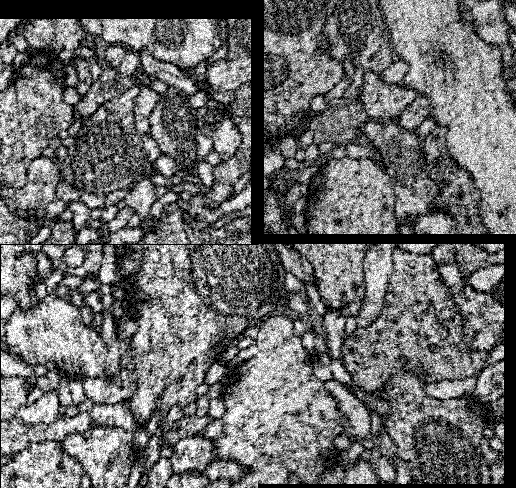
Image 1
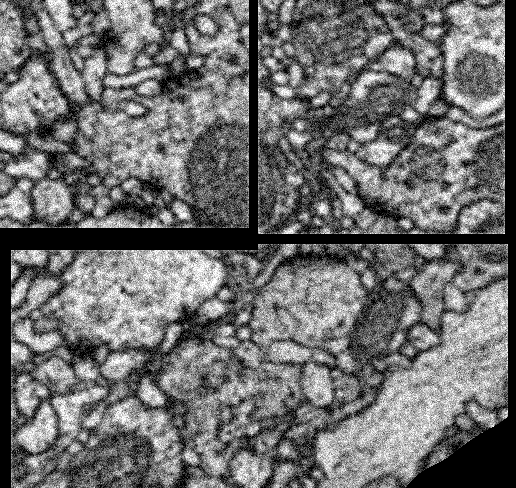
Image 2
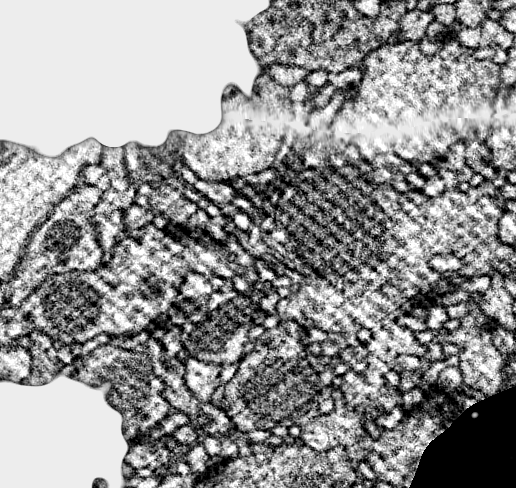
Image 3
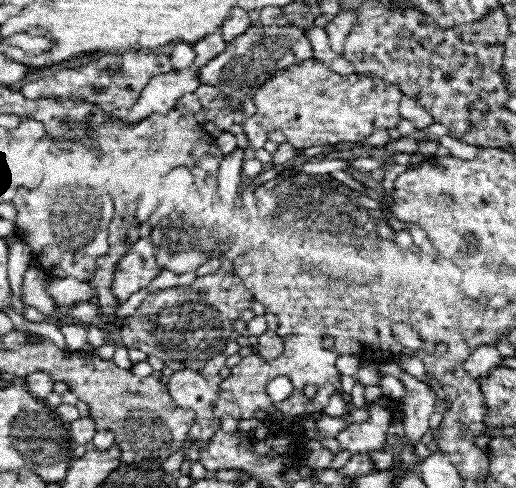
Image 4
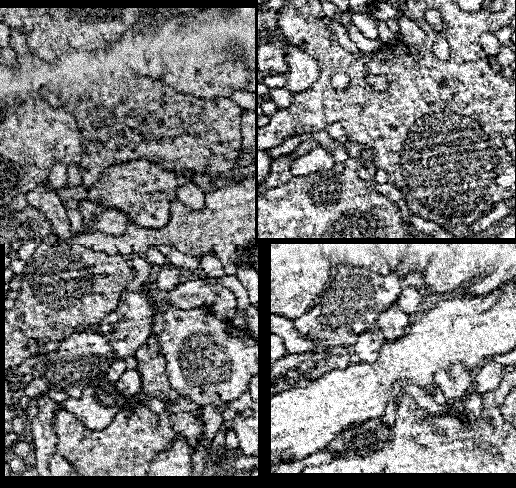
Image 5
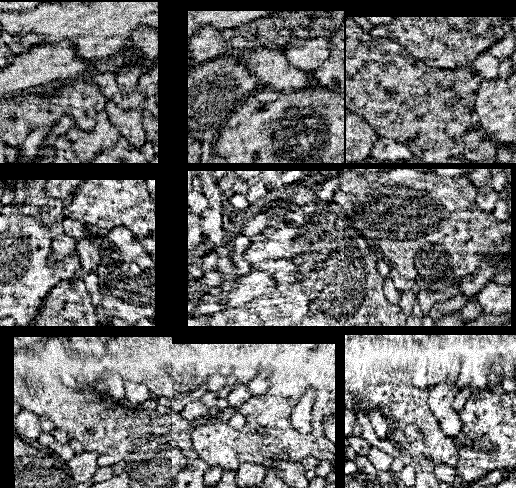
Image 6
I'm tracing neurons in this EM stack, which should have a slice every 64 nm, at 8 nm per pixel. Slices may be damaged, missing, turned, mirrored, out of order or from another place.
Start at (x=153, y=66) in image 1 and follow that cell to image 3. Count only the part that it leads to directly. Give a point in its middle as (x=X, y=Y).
(x=172, y=342)

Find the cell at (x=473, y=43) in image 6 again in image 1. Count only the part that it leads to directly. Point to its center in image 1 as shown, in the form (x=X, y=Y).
(x=484, y=319)

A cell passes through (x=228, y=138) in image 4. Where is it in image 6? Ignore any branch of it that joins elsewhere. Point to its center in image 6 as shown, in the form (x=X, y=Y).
(x=196, y=204)

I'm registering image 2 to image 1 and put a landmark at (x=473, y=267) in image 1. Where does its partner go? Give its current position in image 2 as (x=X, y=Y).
(x=301, y=443)

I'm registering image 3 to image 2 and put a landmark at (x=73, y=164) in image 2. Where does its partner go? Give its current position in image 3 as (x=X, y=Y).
(x=494, y=192)

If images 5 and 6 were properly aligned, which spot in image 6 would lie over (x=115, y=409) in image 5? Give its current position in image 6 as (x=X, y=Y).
(x=103, y=237)

